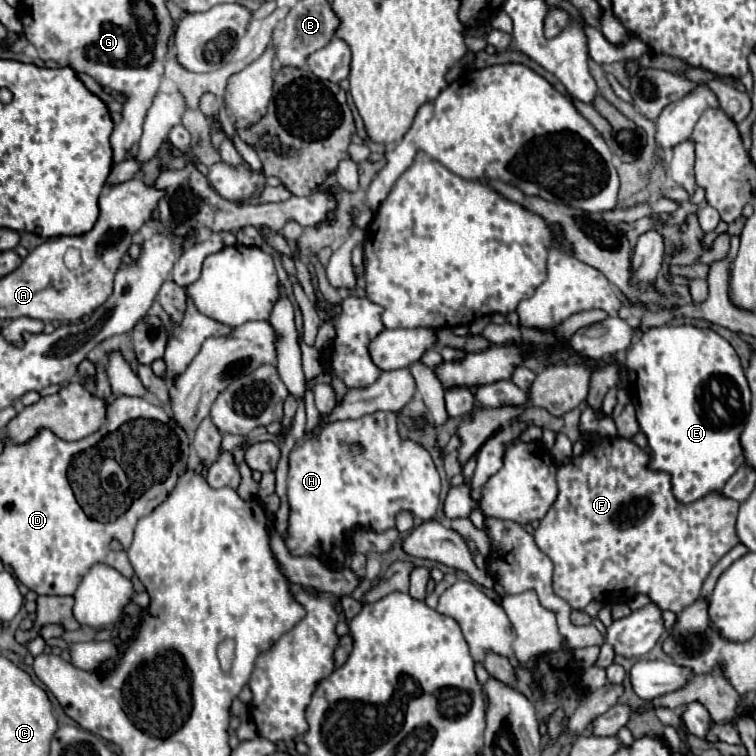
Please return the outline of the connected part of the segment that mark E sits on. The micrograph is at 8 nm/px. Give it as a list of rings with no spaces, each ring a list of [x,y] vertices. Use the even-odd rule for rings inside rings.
[[[659,326],[649,328],[637,338],[625,354],[627,366],[627,392],[633,400],[637,422],[651,446],[649,468],[667,472],[671,476],[673,496],[681,504],[691,504],[707,494],[719,492],[725,482],[741,468],[743,450],[739,448],[739,436],[749,414],[751,392],[743,374],[741,362],[733,346],[711,328],[697,326]],[[717,400],[725,408],[723,420],[715,416],[711,402]]]

